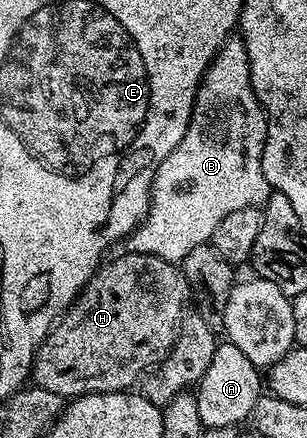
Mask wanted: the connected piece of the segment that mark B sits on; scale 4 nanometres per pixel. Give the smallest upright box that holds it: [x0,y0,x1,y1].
[127,35,271,263]

